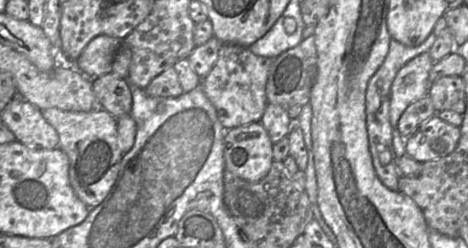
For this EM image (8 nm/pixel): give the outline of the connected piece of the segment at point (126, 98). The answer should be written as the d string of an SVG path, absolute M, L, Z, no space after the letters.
M108 73L93 80L93 91L100 107L116 119L132 111L132 94L125 79Z

